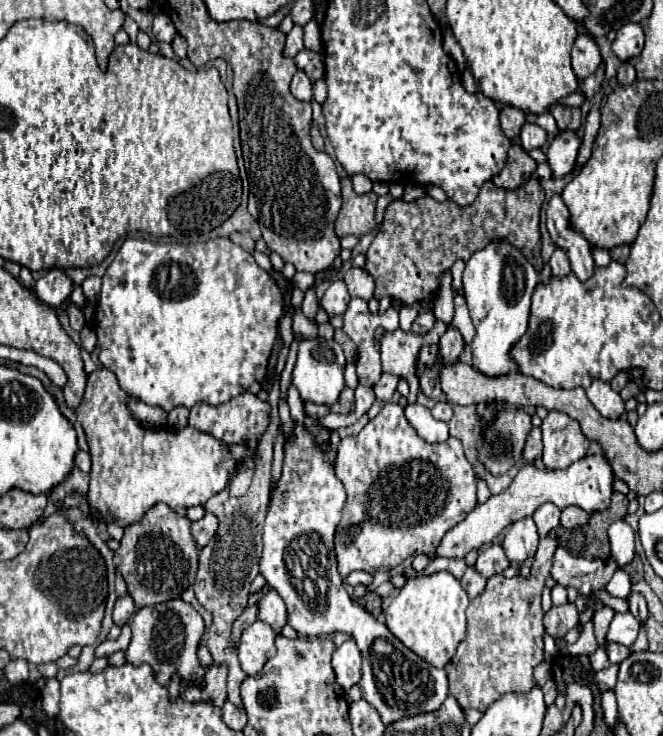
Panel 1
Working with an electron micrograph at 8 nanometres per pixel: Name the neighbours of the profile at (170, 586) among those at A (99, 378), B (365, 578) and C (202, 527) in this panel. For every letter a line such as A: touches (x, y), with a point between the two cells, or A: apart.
A: touches (149, 509)
B: apart
C: touches (192, 537)

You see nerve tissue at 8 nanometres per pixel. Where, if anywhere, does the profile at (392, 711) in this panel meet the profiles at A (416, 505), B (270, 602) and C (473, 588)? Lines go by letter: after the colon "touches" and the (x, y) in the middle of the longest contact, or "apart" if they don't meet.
A: touches (341, 515)
B: touches (283, 600)
C: apart

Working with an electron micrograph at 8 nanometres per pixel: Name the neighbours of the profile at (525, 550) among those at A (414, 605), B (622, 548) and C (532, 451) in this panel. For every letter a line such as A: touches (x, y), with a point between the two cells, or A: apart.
A: apart
B: apart
C: apart

